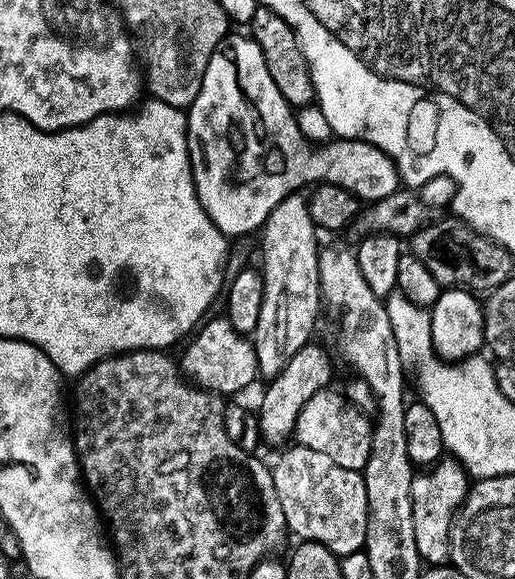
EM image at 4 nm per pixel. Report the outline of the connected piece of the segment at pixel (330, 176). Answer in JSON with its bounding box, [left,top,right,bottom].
[185,35,401,238]

